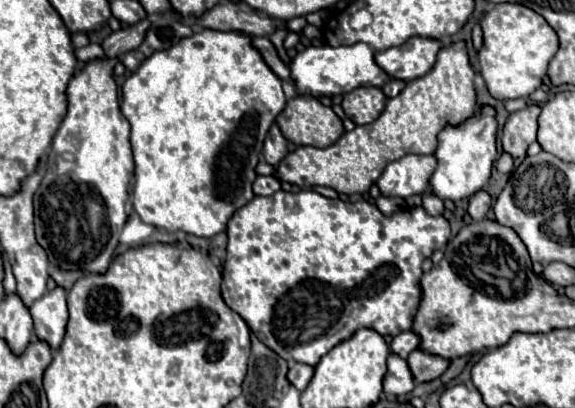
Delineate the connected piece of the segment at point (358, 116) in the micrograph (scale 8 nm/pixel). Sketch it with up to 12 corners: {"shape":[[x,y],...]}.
{"shape":[[379,87],[343,95],[343,111],[355,125],[375,121],[385,107]]}

